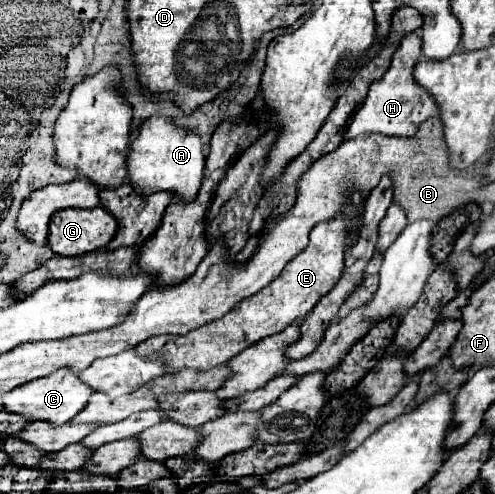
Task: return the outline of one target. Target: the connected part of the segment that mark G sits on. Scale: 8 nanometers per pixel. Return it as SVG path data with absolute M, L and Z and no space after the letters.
M101 206L83 210L83 208L65 208L57 214L53 214L49 222L49 244L53 246L55 254L61 256L77 256L91 250L99 250L109 244L109 240L117 232L117 220Z

